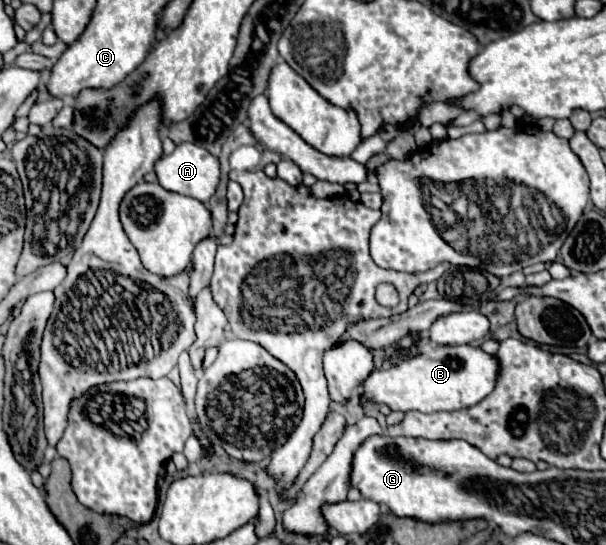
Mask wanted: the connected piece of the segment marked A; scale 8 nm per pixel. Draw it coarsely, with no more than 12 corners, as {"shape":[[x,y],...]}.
{"shape":[[178,144],[156,162],[162,188],[208,202],[218,158]]}

